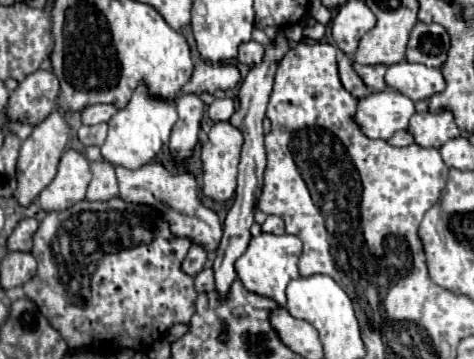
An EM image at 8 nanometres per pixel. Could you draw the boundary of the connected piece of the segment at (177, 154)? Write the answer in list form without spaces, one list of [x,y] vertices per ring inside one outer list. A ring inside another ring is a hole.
[[[181,95],[175,103],[179,111],[179,121],[173,127],[171,141],[169,141],[169,153],[171,161],[181,161],[183,157],[189,157],[199,135],[199,123],[205,113],[205,105],[199,99],[199,95]]]

